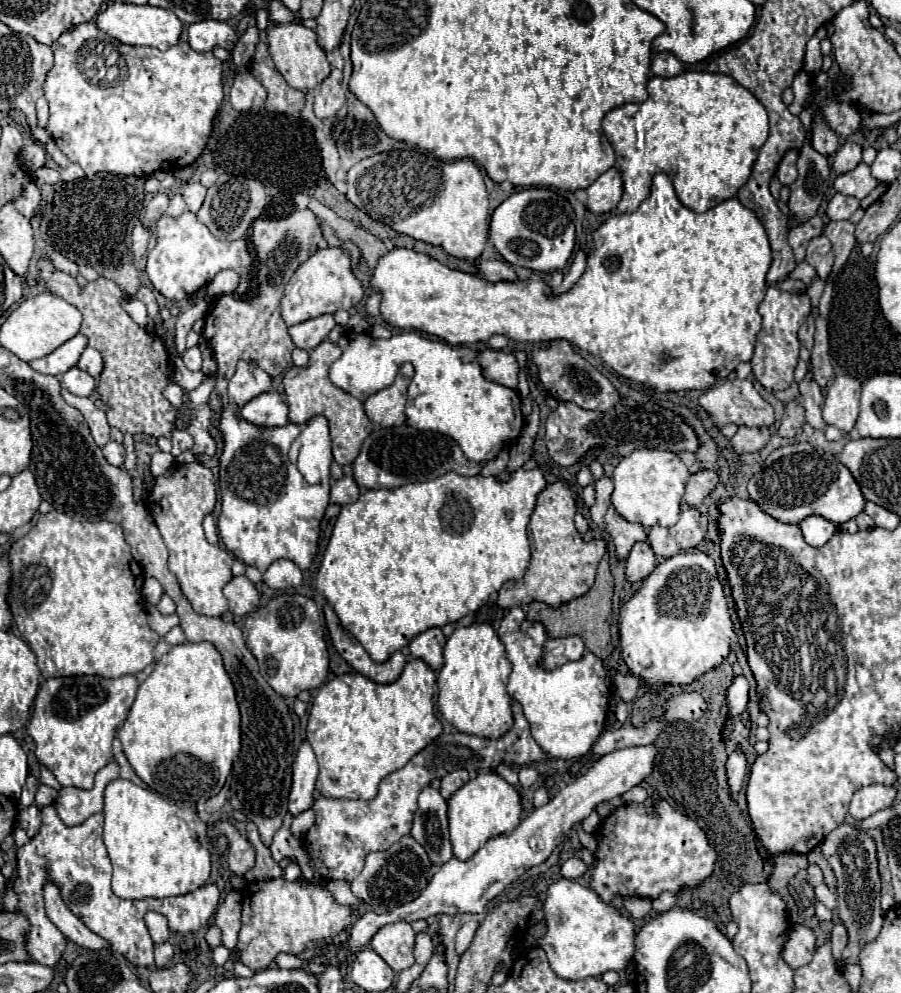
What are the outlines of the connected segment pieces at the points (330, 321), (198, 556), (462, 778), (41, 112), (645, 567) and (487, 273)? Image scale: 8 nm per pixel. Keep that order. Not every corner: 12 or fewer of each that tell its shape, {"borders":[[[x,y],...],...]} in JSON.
{"borders":[[[333,315],[291,325],[299,349],[311,351],[335,327]],[[199,463],[157,477],[149,509],[191,607],[229,611],[233,555],[203,517],[217,495]],[[465,769],[447,773],[441,779],[441,795],[449,799],[469,781]],[[45,97],[37,101],[37,121],[41,127],[49,119],[49,103]],[[647,541],[633,545],[625,575],[645,579],[655,569],[655,553]],[[475,261],[487,281],[517,279],[505,261]]]}

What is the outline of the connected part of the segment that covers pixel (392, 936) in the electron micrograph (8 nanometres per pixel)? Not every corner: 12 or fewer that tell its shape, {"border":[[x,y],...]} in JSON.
{"border":[[381,927],[371,949],[395,973],[415,963],[415,931]]}

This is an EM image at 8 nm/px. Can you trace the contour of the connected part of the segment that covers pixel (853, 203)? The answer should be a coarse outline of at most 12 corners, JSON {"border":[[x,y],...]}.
{"border":[[837,193],[827,205],[831,221],[849,219],[859,199]]}

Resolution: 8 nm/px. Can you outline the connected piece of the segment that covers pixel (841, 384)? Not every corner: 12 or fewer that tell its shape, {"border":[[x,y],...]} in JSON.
{"border":[[839,375],[827,385],[823,419],[851,431],[861,383]]}

